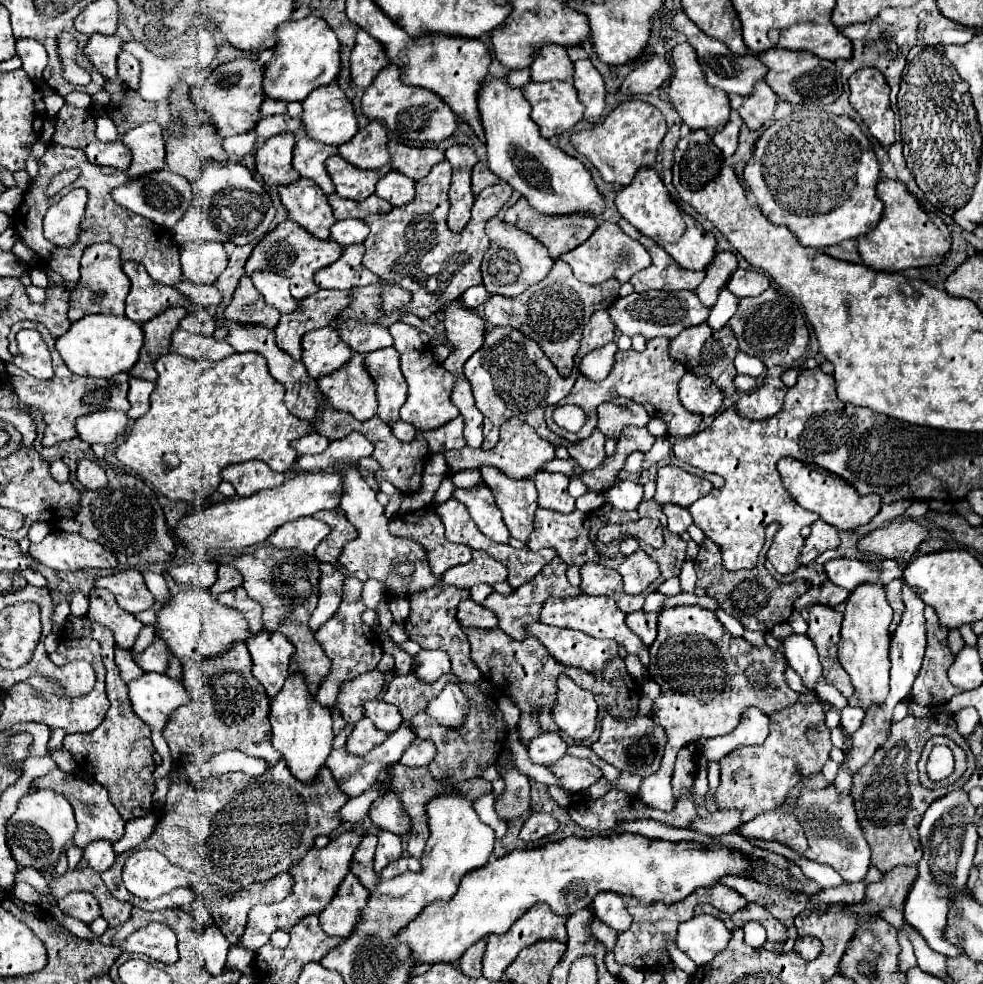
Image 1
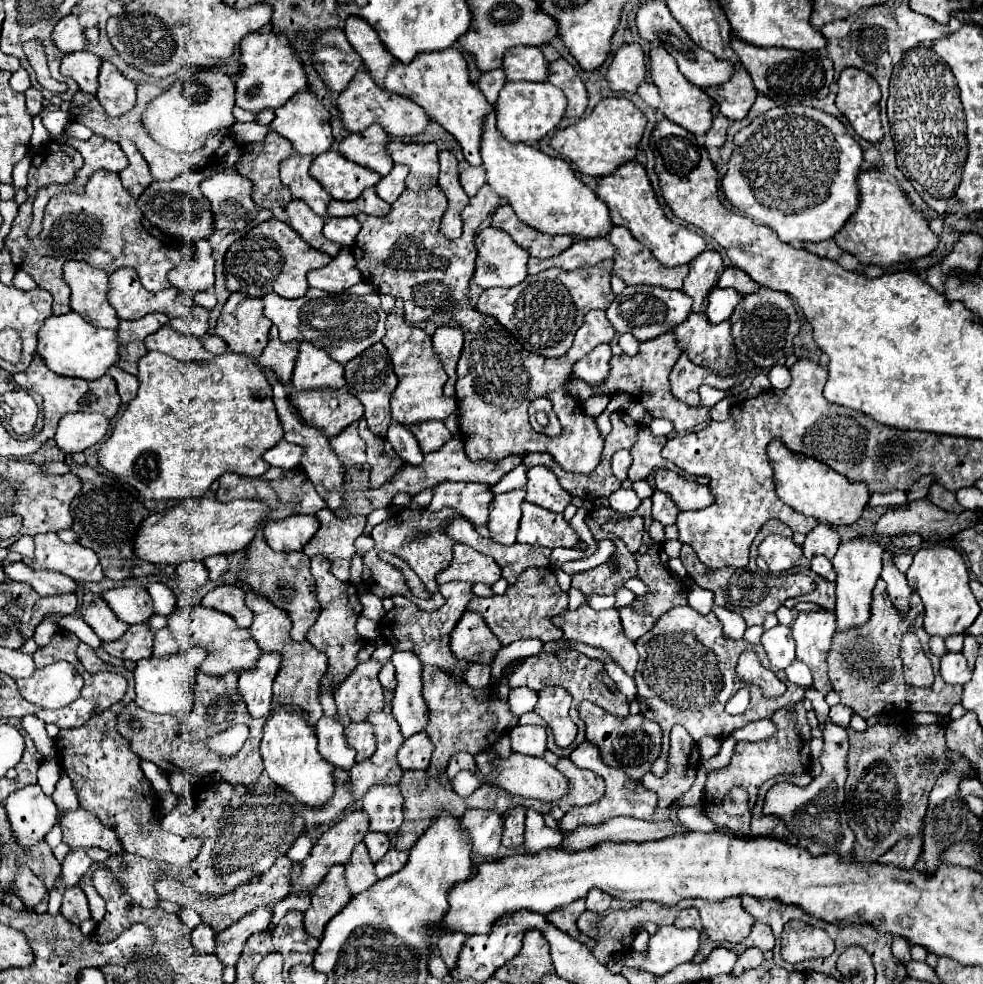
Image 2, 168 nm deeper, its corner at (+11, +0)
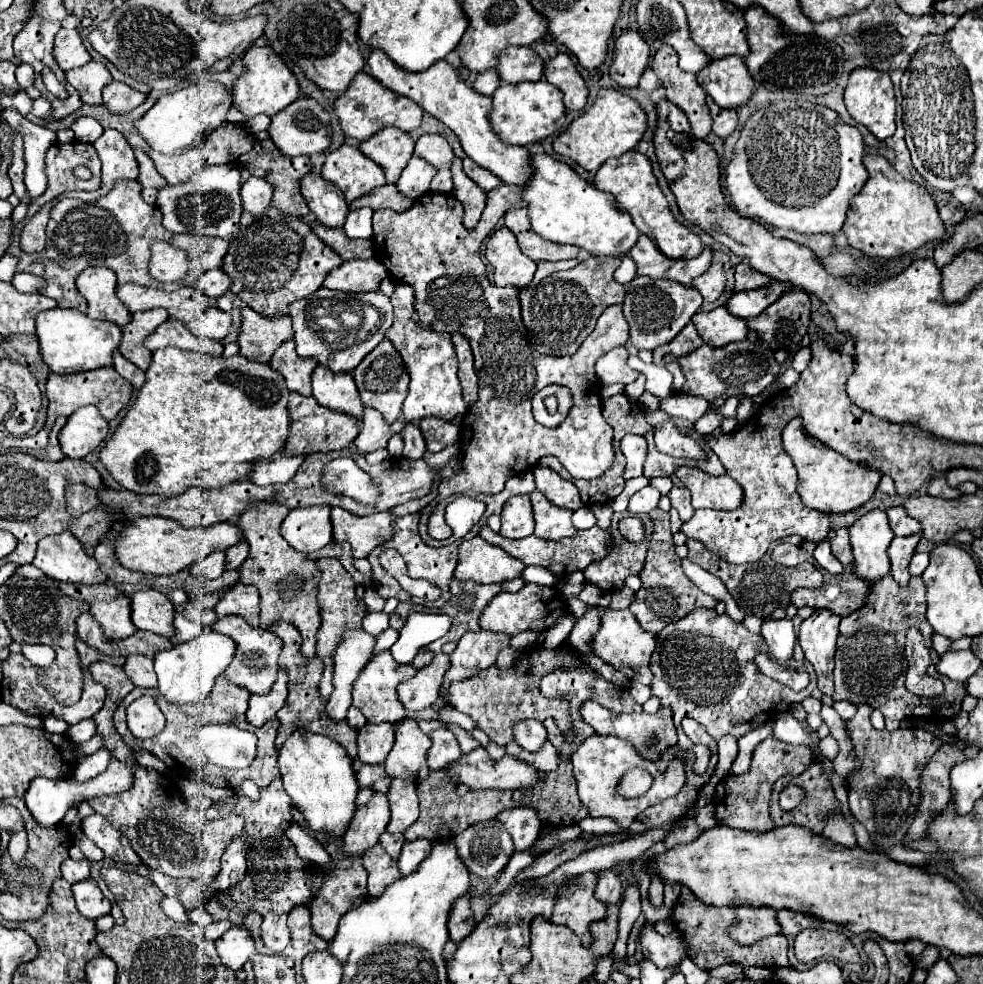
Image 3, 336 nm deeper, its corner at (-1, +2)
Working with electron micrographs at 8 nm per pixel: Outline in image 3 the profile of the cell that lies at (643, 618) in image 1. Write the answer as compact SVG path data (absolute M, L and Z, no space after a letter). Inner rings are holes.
M655 508L651 514L651 520L655 522L653 526L653 534L651 534L651 544L647 550L647 560L645 560L645 568L641 570L639 578L641 578L641 588L639 592L635 592L635 600L631 602L629 610L633 612L633 616L639 620L639 624L643 626L643 630L647 632L661 632L667 624L681 620L683 616L687 616L691 610L695 608L715 608L717 600L703 594L683 572L681 568L681 560L675 554L675 544L673 544L673 532L669 530L669 514Z

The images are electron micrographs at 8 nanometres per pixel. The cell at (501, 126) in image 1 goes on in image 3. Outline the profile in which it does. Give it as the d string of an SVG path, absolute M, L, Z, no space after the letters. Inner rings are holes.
M533 154L533 178L523 186L523 200L529 208L531 226L541 238L557 244L573 244L591 256L623 258L639 238L631 216L619 210L613 194L597 190L569 164L553 160L547 154Z

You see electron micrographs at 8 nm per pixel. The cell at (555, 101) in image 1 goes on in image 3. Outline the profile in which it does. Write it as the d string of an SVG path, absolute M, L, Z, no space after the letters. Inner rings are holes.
M545 80L499 86L493 92L491 100L493 108L489 112L489 122L493 132L499 134L499 140L505 144L529 146L565 128L565 106L561 90L557 90L553 84Z

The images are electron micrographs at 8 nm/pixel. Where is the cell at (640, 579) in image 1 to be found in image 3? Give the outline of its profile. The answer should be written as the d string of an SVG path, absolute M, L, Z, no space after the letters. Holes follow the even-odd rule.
M533 490L529 496L535 516L535 536L545 540L561 540L577 532L577 528L571 522L571 510L553 506L539 490Z

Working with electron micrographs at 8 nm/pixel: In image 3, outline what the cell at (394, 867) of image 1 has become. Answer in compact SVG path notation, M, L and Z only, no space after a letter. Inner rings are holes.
M413 840L413 842L405 842L401 858L399 858L399 870L401 874L413 874L413 870L417 870L417 866L431 854L431 846L433 842L429 840Z

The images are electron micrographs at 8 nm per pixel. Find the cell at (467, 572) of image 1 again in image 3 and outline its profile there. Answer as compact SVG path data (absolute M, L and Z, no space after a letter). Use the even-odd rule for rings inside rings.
M479 536L461 542L459 546L459 562L455 570L455 578L475 580L483 584L505 582L519 578L525 570L525 564L505 550L481 540Z

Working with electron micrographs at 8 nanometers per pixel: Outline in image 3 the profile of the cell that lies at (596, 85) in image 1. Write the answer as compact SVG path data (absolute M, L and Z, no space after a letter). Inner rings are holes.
M559 52L555 58L549 58L545 62L543 78L563 92L567 110L583 110L587 102L587 86L567 54Z

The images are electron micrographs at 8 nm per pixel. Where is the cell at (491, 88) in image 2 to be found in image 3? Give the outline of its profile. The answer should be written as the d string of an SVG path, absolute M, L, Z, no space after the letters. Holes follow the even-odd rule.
M493 68L477 74L477 78L475 78L475 82L473 82L473 88L475 88L479 94L483 94L483 96L491 96L497 86L499 86L499 76L497 76L497 72L495 72Z

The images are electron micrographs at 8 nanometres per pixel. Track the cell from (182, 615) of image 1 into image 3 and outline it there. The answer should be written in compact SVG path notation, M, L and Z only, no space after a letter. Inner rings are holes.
M225 616L213 624L213 630L231 636L237 642L237 652L231 662L231 668L225 670L225 678L241 688L247 688L251 694L259 694L259 696L269 694L279 672L277 658L281 654L281 638L277 638L277 634L269 630L249 626L241 616Z

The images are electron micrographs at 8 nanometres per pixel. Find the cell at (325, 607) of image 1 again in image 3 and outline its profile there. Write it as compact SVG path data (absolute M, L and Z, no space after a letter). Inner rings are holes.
M259 502L255 508L249 508L239 518L239 528L243 530L245 540L249 542L249 556L239 568L241 582L253 584L261 592L261 628L269 630L269 626L275 626L277 622L285 620L293 624L303 638L301 654L307 658L315 656L315 634L319 630L321 618L317 608L317 582L319 582L319 570L315 562L307 560L305 554L293 550L283 536L279 534L279 526L289 514L287 506L271 504L271 502Z

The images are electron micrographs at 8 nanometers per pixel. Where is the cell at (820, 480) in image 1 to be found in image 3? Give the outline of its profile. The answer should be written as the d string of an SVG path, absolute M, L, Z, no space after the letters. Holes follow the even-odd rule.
M793 418L783 430L783 450L791 456L797 468L797 492L805 506L811 506L819 512L847 512L865 504L877 490L881 474L869 466L855 464L843 454L837 454L823 442L809 438L803 430L801 418Z

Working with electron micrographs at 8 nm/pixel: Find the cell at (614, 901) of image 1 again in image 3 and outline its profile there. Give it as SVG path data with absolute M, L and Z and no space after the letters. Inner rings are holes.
M605 870L597 875L597 888L594 895L597 896L599 902L603 902L606 906L616 905L620 907L623 886L619 876L613 870Z

